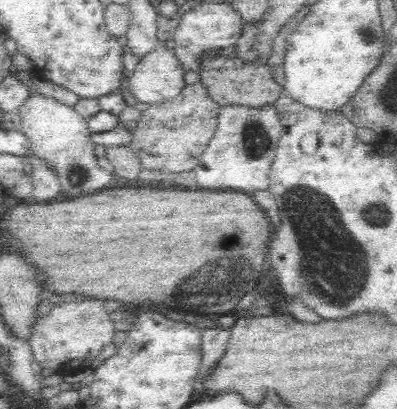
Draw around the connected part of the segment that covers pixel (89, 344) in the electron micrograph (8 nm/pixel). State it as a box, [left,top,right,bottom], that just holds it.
[30,300,114,376]

